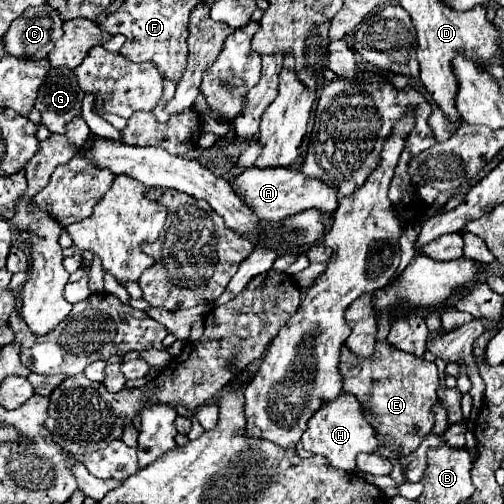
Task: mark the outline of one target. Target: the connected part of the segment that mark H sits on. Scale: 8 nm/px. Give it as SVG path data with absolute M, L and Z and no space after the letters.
M339 394L337 400L327 402L325 406L321 406L313 418L307 424L307 430L303 432L303 448L311 454L319 454L327 460L329 466L337 468L337 470L345 470L345 472L357 472L357 464L355 464L355 456L359 452L375 452L377 448L377 438L375 438L375 430L373 426L367 422L365 412L359 404L357 398L347 396L347 394Z

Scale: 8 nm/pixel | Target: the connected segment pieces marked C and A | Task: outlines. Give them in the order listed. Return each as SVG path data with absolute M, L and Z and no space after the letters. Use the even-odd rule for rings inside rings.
M37 6L25 10L11 22L3 42L9 54L17 58L43 60L55 46L57 38L63 36L63 20L51 6Z
M249 168L231 180L233 190L243 194L245 202L265 222L281 222L287 216L293 216L301 210L319 208L321 212L333 212L337 208L337 190L321 182L319 178L307 178L297 168L275 168L275 170L259 170Z

